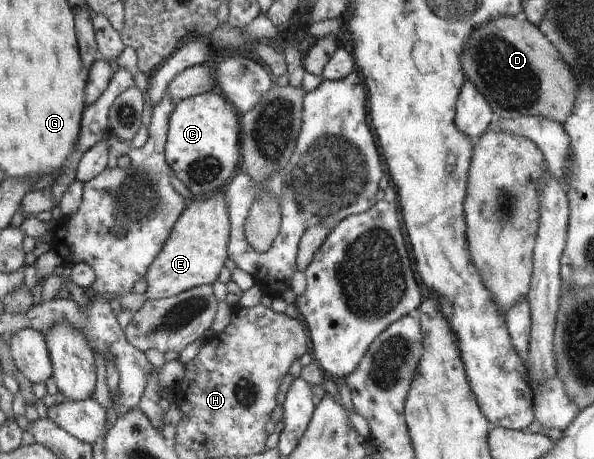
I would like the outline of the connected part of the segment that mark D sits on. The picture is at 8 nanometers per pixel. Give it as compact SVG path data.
M500 16L494 18L492 23L476 28L468 41L464 44L464 53L460 56L460 64L466 80L476 86L477 92L484 96L490 109L500 118L516 119L522 116L542 116L562 123L572 112L576 100L576 78L556 52L556 48L546 39L536 25L528 20L519 21L514 16Z

